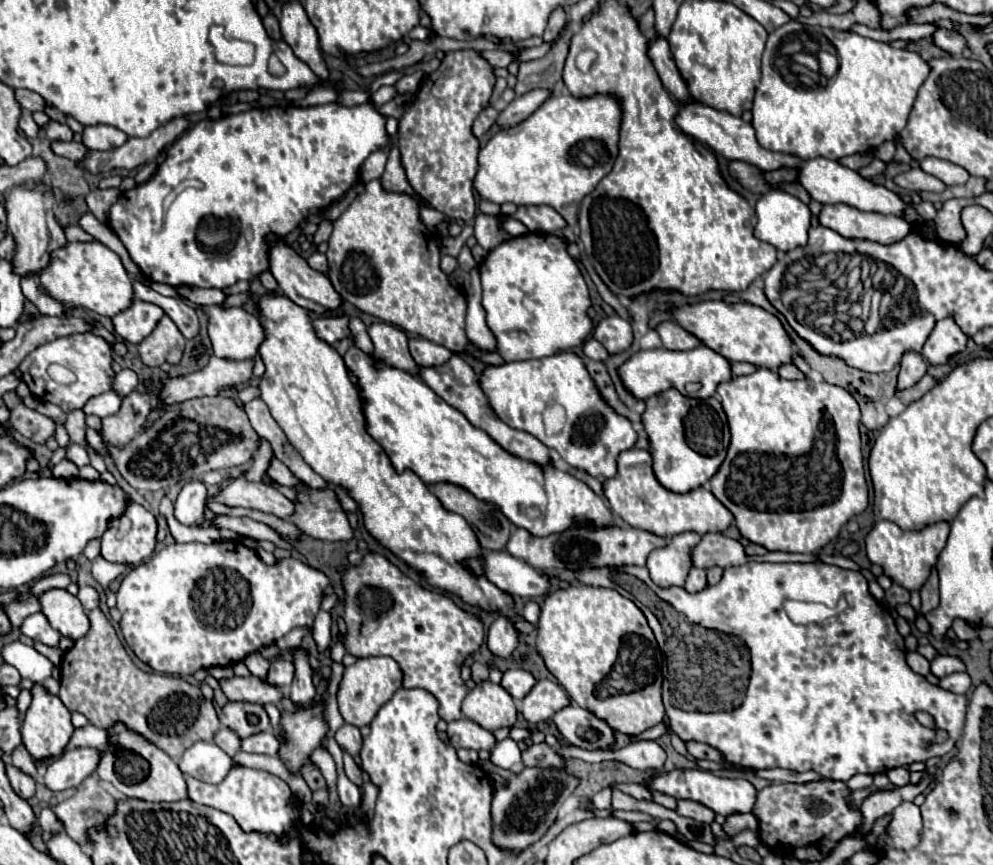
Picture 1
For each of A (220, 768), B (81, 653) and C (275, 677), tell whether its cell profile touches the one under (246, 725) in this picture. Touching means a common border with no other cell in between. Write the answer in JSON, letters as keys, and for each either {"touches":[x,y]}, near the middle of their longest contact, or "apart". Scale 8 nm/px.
{"A":"apart","B":{"touches":[218,718]},"C":"apart"}

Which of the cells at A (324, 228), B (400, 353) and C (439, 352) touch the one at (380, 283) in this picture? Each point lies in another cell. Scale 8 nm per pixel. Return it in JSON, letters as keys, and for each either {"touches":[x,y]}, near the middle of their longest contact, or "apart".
{"A":{"touches":[331,231]},"B":{"touches":[395,326]},"C":{"touches":[433,342]}}

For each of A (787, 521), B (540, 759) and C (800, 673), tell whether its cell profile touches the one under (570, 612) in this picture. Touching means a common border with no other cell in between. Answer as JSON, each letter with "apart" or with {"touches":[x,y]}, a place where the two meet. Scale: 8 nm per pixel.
{"A":"apart","B":"apart","C":{"touches":[662,683]}}

